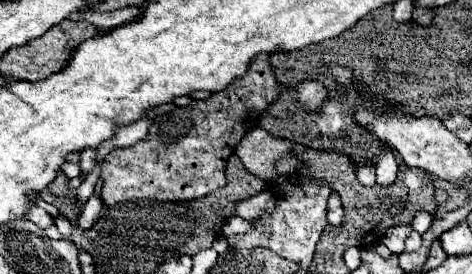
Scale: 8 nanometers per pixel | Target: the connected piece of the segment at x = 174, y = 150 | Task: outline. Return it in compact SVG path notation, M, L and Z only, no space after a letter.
M257 54L257 58L249 62L249 70L225 90L211 94L207 100L193 100L189 106L173 108L169 114L157 116L143 140L131 148L109 152L101 166L103 202L109 206L127 200L187 202L225 186L227 158L255 124L257 114L281 92L289 90L275 80L269 54Z

